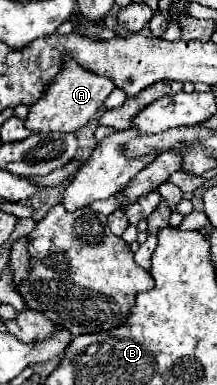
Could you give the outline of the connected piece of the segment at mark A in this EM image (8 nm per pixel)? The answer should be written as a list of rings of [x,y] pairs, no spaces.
[[[64,54],[62,72],[52,80],[42,98],[30,106],[30,114],[26,118],[26,128],[32,132],[76,132],[86,126],[88,120],[102,108],[108,94],[114,90],[114,80],[106,76],[98,76],[86,68],[82,68],[72,56]]]

